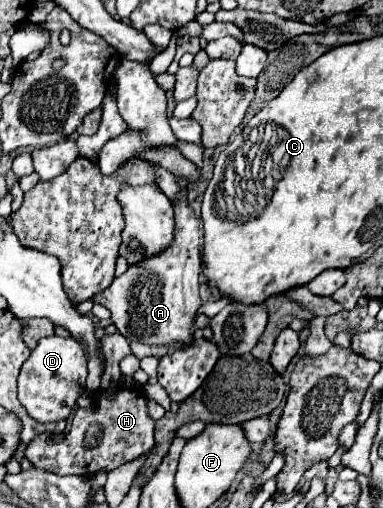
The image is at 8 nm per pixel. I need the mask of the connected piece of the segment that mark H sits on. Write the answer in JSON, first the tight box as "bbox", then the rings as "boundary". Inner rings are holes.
{"bbox":[26,388,156,476],"boundary":[[[118,388],[118,394],[112,400],[106,400],[104,396],[94,396],[94,410],[78,408],[72,418],[72,430],[68,432],[66,440],[60,444],[48,442],[50,434],[36,436],[26,446],[26,458],[42,470],[54,472],[54,474],[80,474],[80,476],[92,476],[94,472],[106,468],[114,470],[120,464],[126,464],[134,458],[138,458],[144,452],[150,452],[154,446],[154,424],[156,420],[148,416],[148,400],[138,394],[138,390]],[[96,422],[102,430],[96,446],[84,446],[84,434],[88,426]]]}

